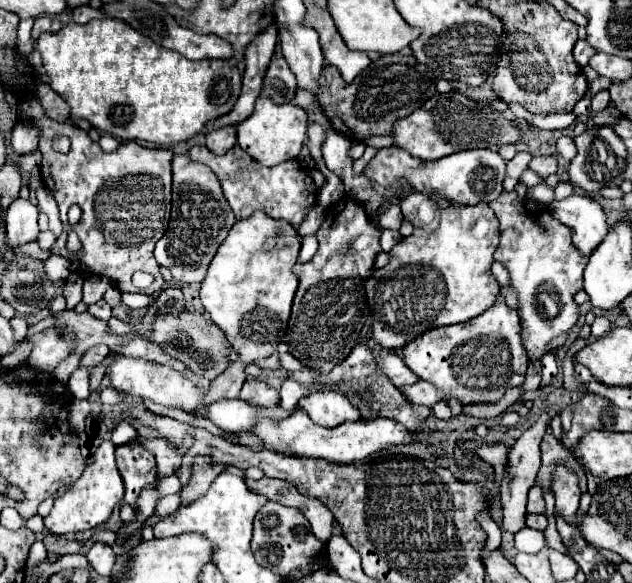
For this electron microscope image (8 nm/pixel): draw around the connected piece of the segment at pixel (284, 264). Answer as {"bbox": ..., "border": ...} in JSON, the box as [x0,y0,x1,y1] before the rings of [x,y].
{"bbox":[201,212,301,400],"border":[[[253,212],[249,218],[233,224],[231,232],[213,256],[201,284],[201,304],[209,312],[211,320],[225,332],[241,360],[231,364],[225,374],[211,382],[207,394],[211,400],[219,400],[219,396],[239,396],[247,378],[243,372],[245,364],[267,358],[277,350],[297,292],[297,276],[291,268],[297,262],[299,250],[301,236],[289,222],[275,220],[265,212]]]}

